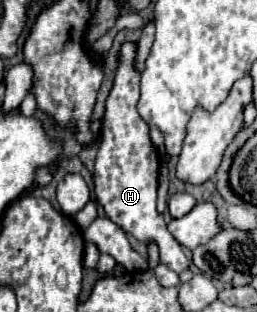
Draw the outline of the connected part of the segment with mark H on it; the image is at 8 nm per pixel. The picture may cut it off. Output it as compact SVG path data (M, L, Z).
M124 43L120 51L120 67L112 91L106 99L104 111L104 129L96 155L94 167L94 193L98 203L104 207L106 215L118 223L126 233L134 235L138 241L150 243L156 241L160 247L160 263L172 271L182 273L188 269L190 261L186 259L180 243L166 229L164 217L156 211L156 187L158 187L158 167L160 155L150 143L148 123L136 111L140 97L140 73L134 71L134 43Z

